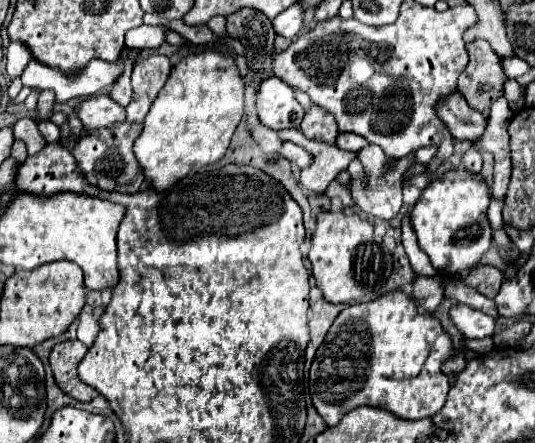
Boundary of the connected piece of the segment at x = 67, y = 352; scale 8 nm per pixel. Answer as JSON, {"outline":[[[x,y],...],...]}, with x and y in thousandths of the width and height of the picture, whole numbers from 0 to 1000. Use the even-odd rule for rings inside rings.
{"outline":[[[116,770],[101,779],[93,797],[93,828],[108,874],[142,905],[164,910],[179,892],[179,883],[146,856],[142,828],[161,801],[161,783],[150,770]]]}

